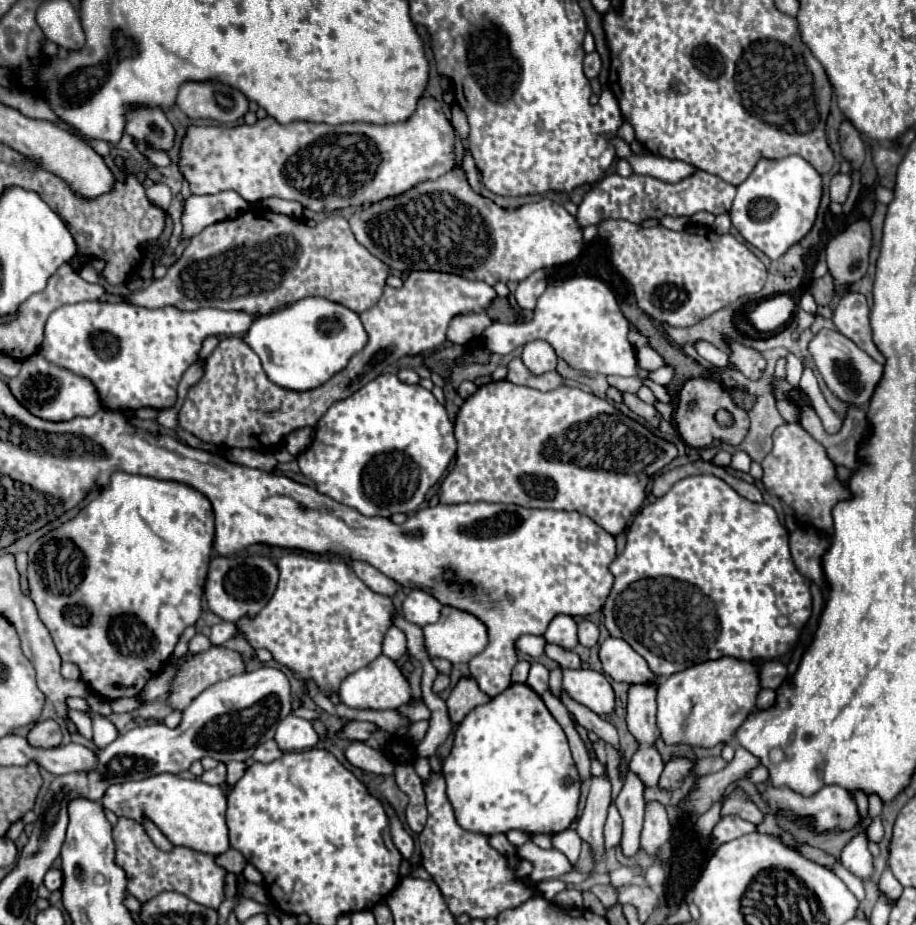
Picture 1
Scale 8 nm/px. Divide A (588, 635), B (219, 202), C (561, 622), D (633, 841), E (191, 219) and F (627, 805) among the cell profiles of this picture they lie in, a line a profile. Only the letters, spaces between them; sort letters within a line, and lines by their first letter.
A
B E
C
D F

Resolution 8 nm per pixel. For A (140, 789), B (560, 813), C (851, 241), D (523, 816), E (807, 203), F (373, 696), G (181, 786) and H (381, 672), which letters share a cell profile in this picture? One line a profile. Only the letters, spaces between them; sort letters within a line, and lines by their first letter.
A G
B D
C
E
F H

